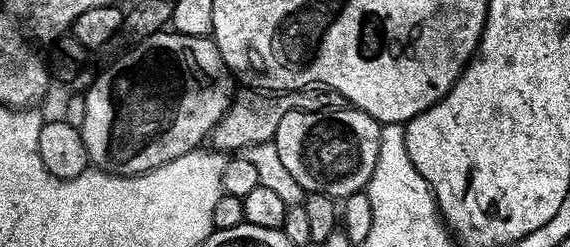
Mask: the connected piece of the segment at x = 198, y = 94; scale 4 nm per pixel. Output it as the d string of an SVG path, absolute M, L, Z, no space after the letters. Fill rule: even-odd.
M162 30L115 57L100 71L85 93L85 122L81 129L87 159L101 172L137 176L181 154L194 152L208 139L231 104L233 77L211 36L190 36Z

